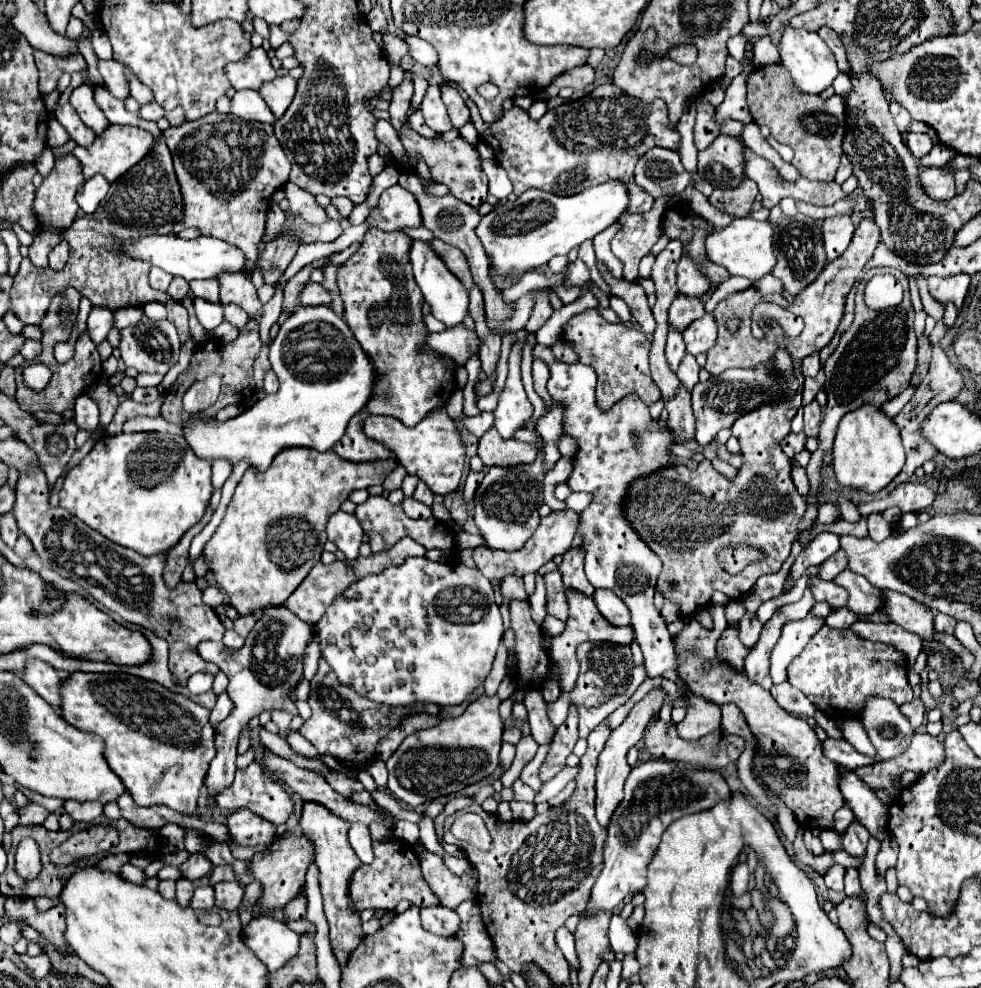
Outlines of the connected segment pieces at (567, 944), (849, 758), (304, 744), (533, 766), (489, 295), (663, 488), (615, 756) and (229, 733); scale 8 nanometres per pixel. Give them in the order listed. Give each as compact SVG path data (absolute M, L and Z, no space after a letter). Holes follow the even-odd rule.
M561 925L561 927L557 929L557 945L559 945L559 949L563 951L565 959L567 959L575 969L579 969L579 963L577 963L577 959L575 959L575 939L573 939L573 933L571 933L565 925Z
M827 737L827 739L823 741L823 753L825 753L825 757L829 757L831 761L835 761L837 765L843 765L845 769L857 769L857 767L861 767L861 765L871 765L871 763L875 763L873 757L867 757L867 755L857 753L845 739Z
M291 731L291 733L287 735L286 741L295 753L301 753L301 755L305 755L305 757L319 757L319 753L315 751L315 747L313 747L305 737L301 737L299 732Z
M549 745L539 747L537 755L533 757L533 761L531 761L531 763L527 763L527 765L523 767L521 775L519 775L519 779L521 779L523 783L527 783L535 793L537 793L537 791L541 789L541 785L543 785L543 781L539 779L539 767L541 767L541 763L543 763L545 755L547 755L547 749L549 749Z
M411 173L411 175L401 175L401 177L399 177L399 185L405 187L407 191L411 191L411 193L417 197L419 207L421 207L423 225L425 225L429 231L433 231L433 235L435 235L437 239L441 239L441 241L445 241L445 243L449 243L449 245L455 245L455 247L459 247L459 249L465 253L465 257L467 257L467 261L469 261L469 267L471 267L473 281L475 281L475 285L481 289L483 299L485 299L487 325L489 325L489 329L497 331L497 329L503 325L503 321L513 315L515 303L513 303L513 305L505 305L505 301L501 301L501 289L497 289L495 283L493 283L493 279L491 279L489 259L487 259L487 255L485 255L485 249L483 249L479 237L475 235L475 227L477 227L477 223L479 223L479 219L481 219L479 211L473 209L473 207L469 207L469 205L465 205L463 201L457 201L453 195L445 195L445 197L439 197L439 199L437 199L437 197L427 197L427 195L423 193L423 185L421 185L421 181L419 181L419 177L417 177L415 173Z
M801 392L793 399L773 399L769 405L761 405L761 409L753 409L753 413L745 413L733 423L731 431L739 439L745 459L737 481L729 481L719 473L705 473L701 461L695 469L673 465L637 477L637 481L629 485L623 515L661 559L663 571L659 573L655 589L665 599L679 603L679 617L699 613L715 591L731 599L749 593L761 575L777 573L789 557L791 545L797 539L797 525L805 515L805 499L791 481L791 463L781 451L781 441L791 431L789 425L801 400ZM735 545L759 549L761 561L748 565L737 575L725 573L725 569L719 567L717 551ZM669 581L677 581L679 587L669 589Z
M661 689L649 691L649 693L631 709L631 713L625 717L625 721L623 721L617 729L611 731L611 737L609 737L609 741L605 743L605 749L603 749L601 755L599 755L599 763L597 763L597 785L595 785L595 789L597 789L595 805L597 805L597 819L599 819L599 823L601 823L603 827L607 827L609 817L611 817L613 811L617 809L617 805L619 805L619 801L621 801L621 797L623 797L623 783L625 783L625 779L627 779L627 775L629 775L629 771L631 771L631 767L629 767L625 755L627 755L627 751L629 751L633 745L637 745L637 741L643 737L645 727L651 723L653 715L659 713L663 699L665 699L665 693L663 693Z
M273 605L263 609L261 619L255 623L253 631L249 633L249 637L245 639L245 645L239 651L229 651L223 643L213 643L213 641L199 643L197 647L199 655L205 661L215 663L229 677L227 695L233 701L231 715L223 719L215 729L217 755L211 761L207 779L205 779L207 793L209 793L209 799L207 799L209 807L215 805L211 797L233 783L233 775L237 771L235 767L237 741L245 725L263 711L285 710L293 716L299 714L290 699L291 689L303 677L303 655L311 637L313 637L313 629L309 623L293 615L287 605Z

